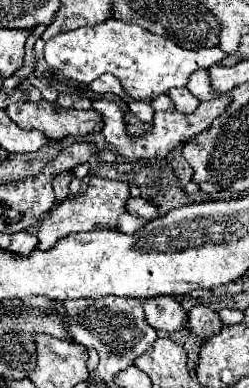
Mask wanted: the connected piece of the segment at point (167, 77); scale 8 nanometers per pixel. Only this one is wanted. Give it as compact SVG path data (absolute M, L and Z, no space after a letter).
M107 19L95 27L79 27L59 33L45 43L45 61L55 73L83 83L91 83L99 75L111 73L121 81L127 97L135 101L155 99L173 87L185 87L197 69L209 69L223 57L227 57L227 53L217 47L199 51L181 49L163 35L155 35L139 25L123 23L119 19Z

